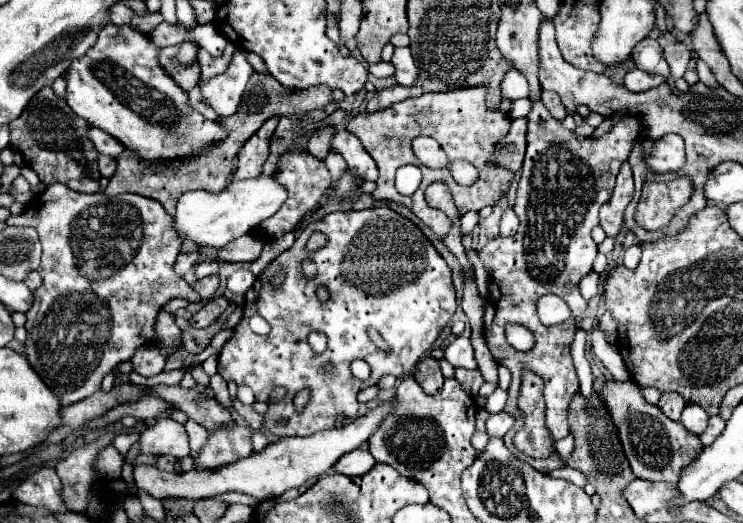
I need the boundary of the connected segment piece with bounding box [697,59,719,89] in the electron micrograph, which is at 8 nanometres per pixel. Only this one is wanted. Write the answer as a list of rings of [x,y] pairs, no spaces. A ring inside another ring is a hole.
[[[699,59],[697,61],[697,73],[699,73],[699,79],[701,79],[701,83],[705,83],[709,89],[717,89],[719,85],[717,85],[717,79],[713,77],[713,73],[711,73],[711,69]]]

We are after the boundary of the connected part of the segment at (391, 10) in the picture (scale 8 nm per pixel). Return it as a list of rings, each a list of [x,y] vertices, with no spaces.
[[[361,3],[363,5],[363,27],[357,31],[357,47],[367,63],[381,61],[381,49],[389,43],[391,35],[407,33],[405,5],[401,3]]]

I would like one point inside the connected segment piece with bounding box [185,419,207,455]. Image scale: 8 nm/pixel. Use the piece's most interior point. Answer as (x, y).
(197, 432)

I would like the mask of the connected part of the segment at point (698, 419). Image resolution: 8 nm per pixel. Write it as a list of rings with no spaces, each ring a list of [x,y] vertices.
[[[689,403],[681,415],[681,423],[685,425],[685,429],[689,429],[695,435],[703,433],[703,429],[707,427],[707,419],[709,419],[709,415],[705,413],[705,409],[695,403]]]

